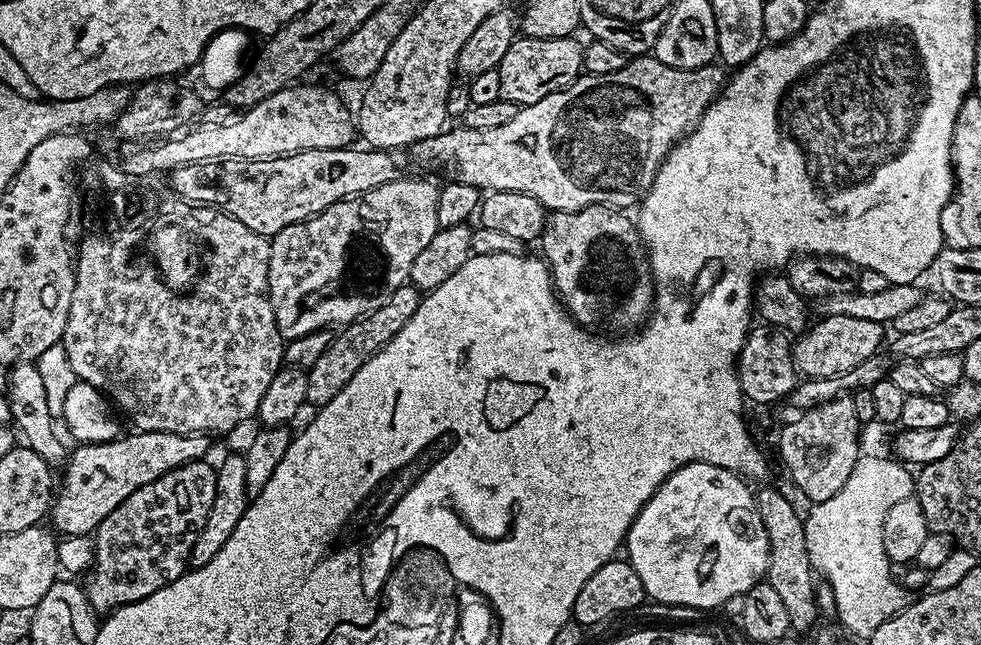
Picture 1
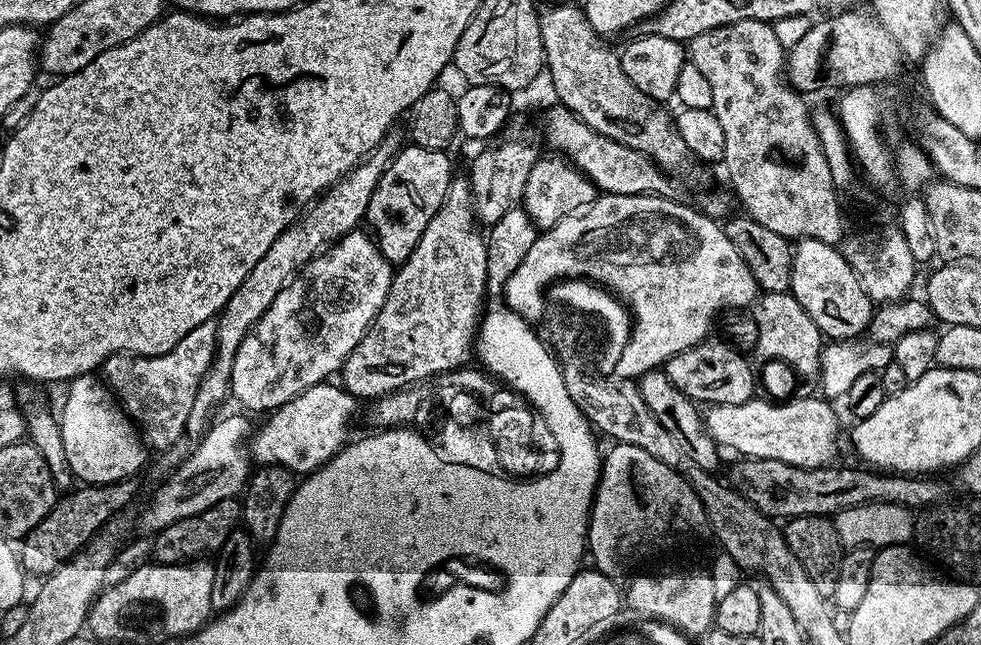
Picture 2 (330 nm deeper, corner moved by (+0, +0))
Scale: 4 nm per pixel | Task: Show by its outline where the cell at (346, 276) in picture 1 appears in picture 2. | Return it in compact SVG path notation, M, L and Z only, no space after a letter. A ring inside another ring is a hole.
M357 230L346 234L335 244L324 249L309 264L300 269L292 281L270 302L270 310L262 314L256 326L242 338L238 354L234 358L230 396L249 413L271 413L290 402L302 390L315 384L323 384L331 374L339 373L344 360L358 346L366 334L372 319L382 310L392 285L394 266L378 250L375 239L367 231Z

